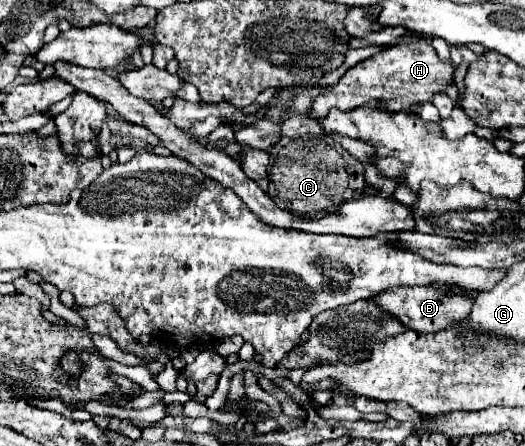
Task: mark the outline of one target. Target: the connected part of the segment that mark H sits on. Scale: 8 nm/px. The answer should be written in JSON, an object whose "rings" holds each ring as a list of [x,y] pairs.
{"rings":[[[406,34],[400,44],[386,46],[378,54],[374,54],[368,60],[358,62],[352,66],[338,84],[332,84],[326,94],[320,94],[312,104],[314,118],[324,118],[330,108],[338,110],[354,110],[358,106],[364,106],[370,100],[380,100],[382,106],[390,112],[400,112],[402,108],[420,106],[424,102],[430,102],[434,94],[444,94],[450,84],[454,84],[454,74],[458,66],[454,66],[452,60],[442,62],[432,48],[430,37]]]}

